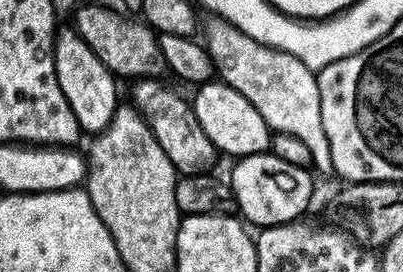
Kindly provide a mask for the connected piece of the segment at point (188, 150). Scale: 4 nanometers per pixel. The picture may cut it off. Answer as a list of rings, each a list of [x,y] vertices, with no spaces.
[[[140,78],[135,81],[136,89],[132,96],[140,109],[141,116],[150,126],[154,138],[158,138],[158,146],[166,150],[166,158],[176,167],[180,176],[198,176],[213,171],[218,153],[214,142],[206,138],[206,130],[196,117],[196,109],[191,103],[188,104],[180,96],[175,96],[168,88],[159,88],[156,82],[148,78]]]

